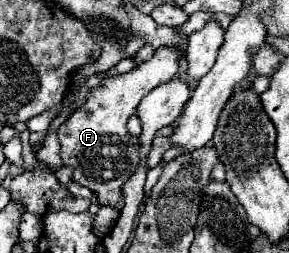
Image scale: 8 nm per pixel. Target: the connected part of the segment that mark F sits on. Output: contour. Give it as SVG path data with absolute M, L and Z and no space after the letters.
M160 46L154 50L152 58L146 62L138 62L134 70L114 76L114 78L106 78L98 88L92 88L86 102L58 128L58 138L60 138L60 156L64 166L72 168L72 180L90 188L96 196L98 196L98 204L100 206L112 206L116 210L122 210L124 206L124 192L122 186L130 180L130 176L138 170L140 166L140 142L136 136L130 136L126 130L126 120L136 112L136 106L140 104L140 100L152 92L158 84L164 84L168 80L172 80L178 72L178 60L180 60L180 48L174 46Z

